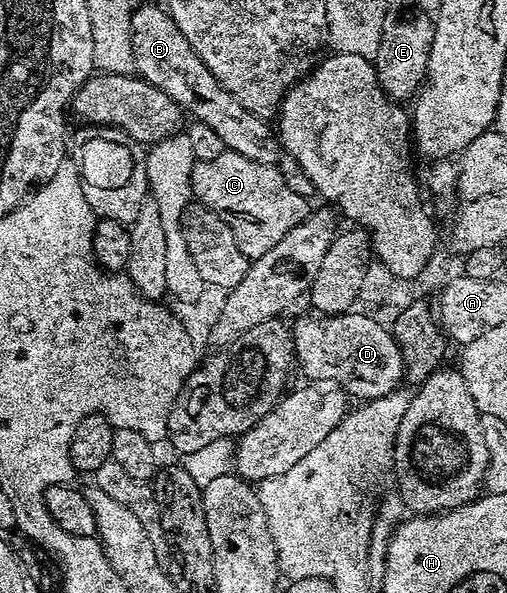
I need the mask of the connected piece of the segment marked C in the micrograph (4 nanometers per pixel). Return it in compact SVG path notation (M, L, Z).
M224 150L217 158L196 160L191 175L191 195L200 204L213 210L233 230L237 246L248 261L261 258L273 250L293 226L297 226L309 211L308 197L289 190L286 175L274 164L253 162L236 152Z

